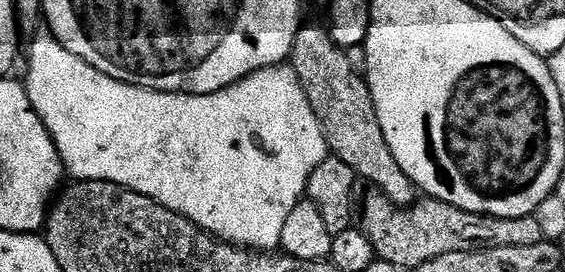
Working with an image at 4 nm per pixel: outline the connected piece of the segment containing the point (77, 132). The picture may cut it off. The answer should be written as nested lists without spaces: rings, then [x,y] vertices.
[[[37,33],[32,47],[29,50],[27,47],[26,50],[26,58],[28,54],[28,78],[26,77],[28,95],[30,102],[34,104],[34,110],[46,124],[46,128],[60,152],[65,171],[75,181],[113,182],[119,186],[130,188],[142,196],[150,196],[150,200],[170,208],[176,214],[186,216],[194,224],[202,227],[206,233],[212,234],[215,238],[222,238],[225,242],[232,243],[233,246],[247,248],[253,252],[272,252],[280,246],[282,232],[286,228],[286,218],[290,216],[290,212],[294,212],[296,205],[305,197],[312,173],[324,163],[325,158],[330,154],[328,137],[324,134],[322,124],[291,65],[281,64],[259,70],[238,80],[233,86],[227,86],[213,94],[171,94],[170,92],[147,90],[141,86],[114,80],[110,76],[98,72],[98,68],[86,64],[86,60],[74,56],[74,52],[67,50],[57,38],[52,37],[51,33],[43,33]]]

